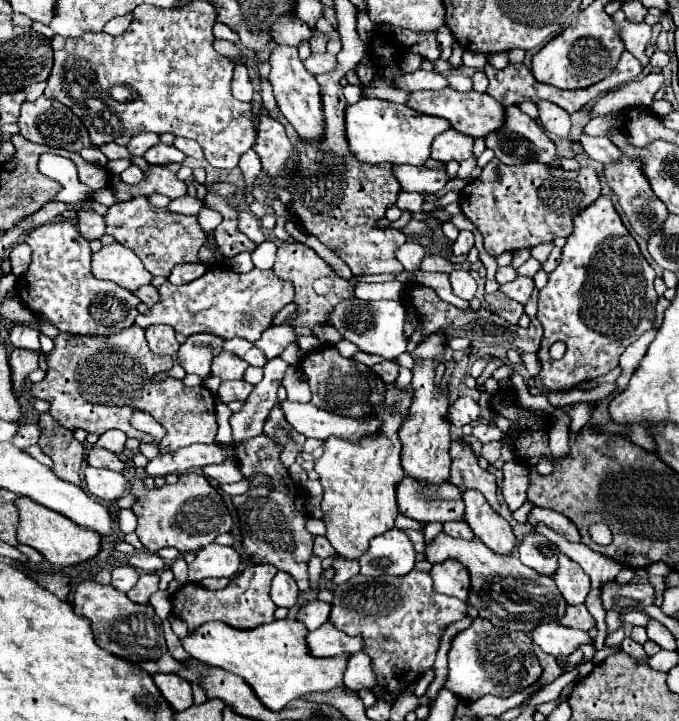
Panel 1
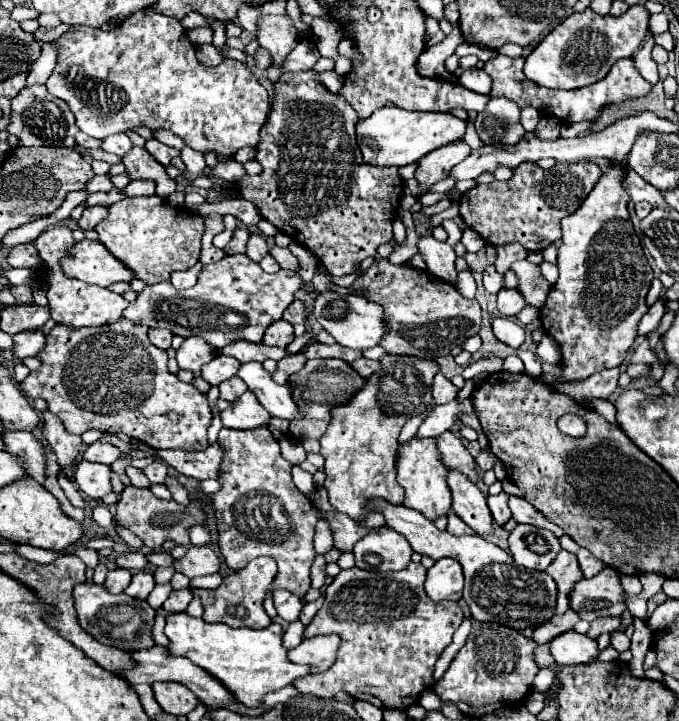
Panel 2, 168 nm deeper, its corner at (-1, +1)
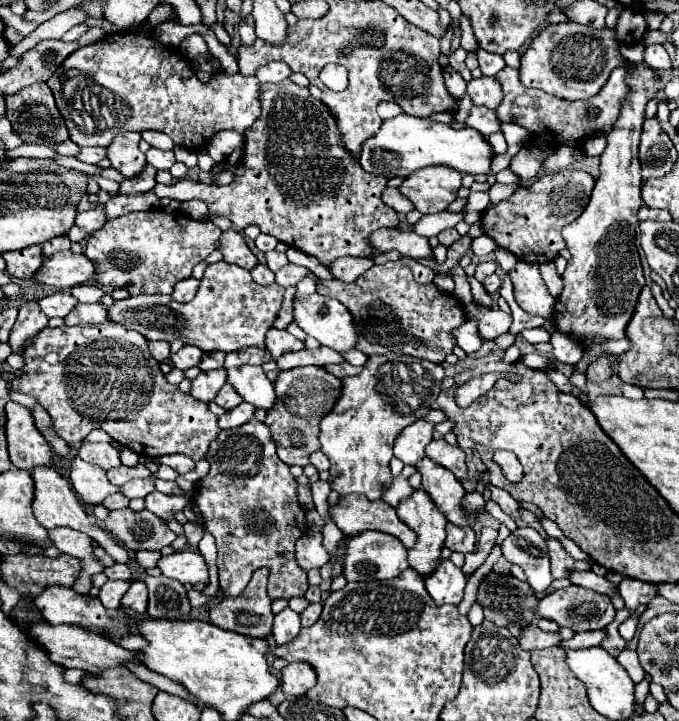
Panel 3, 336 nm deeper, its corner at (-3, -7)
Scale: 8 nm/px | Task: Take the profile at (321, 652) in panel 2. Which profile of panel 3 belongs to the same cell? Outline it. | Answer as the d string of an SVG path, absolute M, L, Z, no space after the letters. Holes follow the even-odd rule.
M292 662L282 668L282 690L292 696L302 696L308 688L316 684L316 672L312 664Z

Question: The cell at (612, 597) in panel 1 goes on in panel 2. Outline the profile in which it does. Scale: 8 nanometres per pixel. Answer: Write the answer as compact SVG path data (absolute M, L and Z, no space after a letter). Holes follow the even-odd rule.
M608 566L598 576L576 582L568 598L570 608L586 622L602 616L620 616L626 610L618 572Z

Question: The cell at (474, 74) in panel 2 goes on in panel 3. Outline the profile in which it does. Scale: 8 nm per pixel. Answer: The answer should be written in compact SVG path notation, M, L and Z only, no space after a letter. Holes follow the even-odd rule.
M482 76L478 80L472 78L468 82L468 96L476 106L486 106L496 110L502 100L502 88L496 78L488 78L488 76Z

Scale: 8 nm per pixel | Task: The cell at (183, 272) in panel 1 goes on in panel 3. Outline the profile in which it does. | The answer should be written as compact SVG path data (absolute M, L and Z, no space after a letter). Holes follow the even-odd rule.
M190 276L188 280L180 280L180 284L176 284L172 298L176 302L190 302L196 296L196 290L198 290L198 280Z

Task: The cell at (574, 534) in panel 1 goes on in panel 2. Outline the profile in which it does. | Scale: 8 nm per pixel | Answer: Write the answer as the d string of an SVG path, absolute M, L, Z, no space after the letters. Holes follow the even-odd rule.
M510 496L508 498L508 506L512 510L512 518L516 522L524 522L524 524L534 524L538 528L546 528L550 532L554 532L558 538L564 534L562 528L558 528L556 524L552 524L550 520L546 520L546 516L542 516L530 502L522 500L520 496Z

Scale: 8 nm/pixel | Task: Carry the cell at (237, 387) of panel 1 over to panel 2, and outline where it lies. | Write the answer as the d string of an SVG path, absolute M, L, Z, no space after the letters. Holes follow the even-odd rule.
M232 376L230 380L224 380L218 388L220 388L220 398L228 402L234 402L238 396L242 396L248 390L246 384L242 384L242 380L238 380L236 376Z

